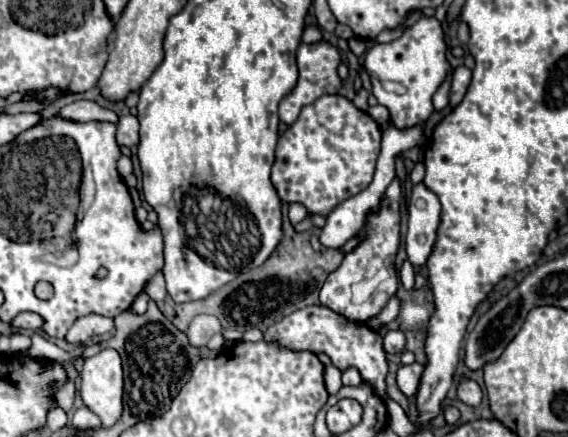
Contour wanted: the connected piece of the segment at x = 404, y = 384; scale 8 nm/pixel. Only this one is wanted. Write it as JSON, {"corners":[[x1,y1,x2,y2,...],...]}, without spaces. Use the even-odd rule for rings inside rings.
{"corners":[[409,364,409,366,401,366,397,370,397,384,399,384,399,390,411,398,415,392,417,392,417,386,419,386,419,378,421,378,421,372,423,372,423,366,421,364]]}

